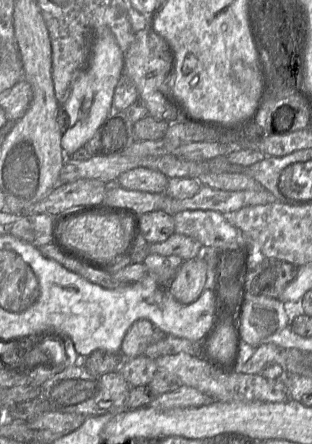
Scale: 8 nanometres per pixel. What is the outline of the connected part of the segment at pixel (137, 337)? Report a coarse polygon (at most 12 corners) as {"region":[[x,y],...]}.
{"region":[[148,320],[136,321],[121,344],[125,359],[144,354],[165,334]]}

